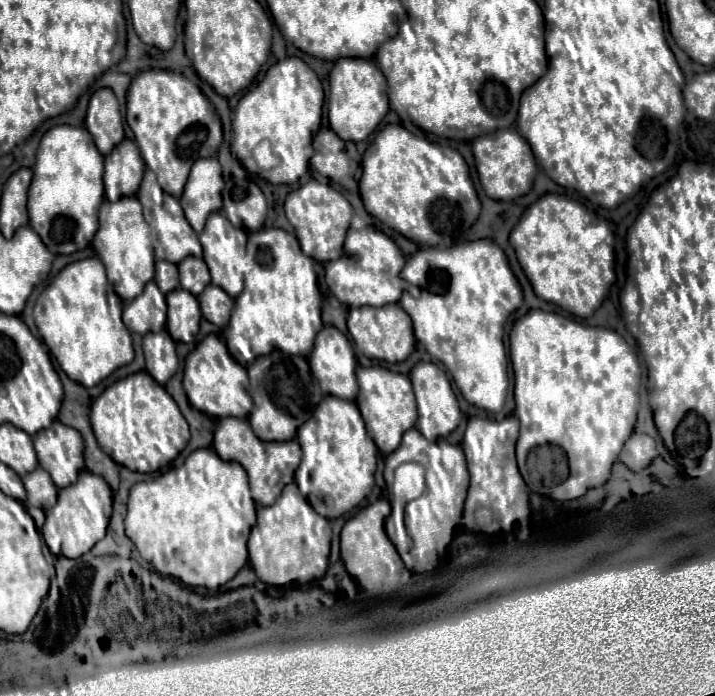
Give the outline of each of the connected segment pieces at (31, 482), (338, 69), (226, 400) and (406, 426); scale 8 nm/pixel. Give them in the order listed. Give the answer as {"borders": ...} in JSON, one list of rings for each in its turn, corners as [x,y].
{"borders":[[[[37,467],[35,471],[27,473],[23,477],[25,489],[27,489],[27,503],[35,505],[39,509],[51,509],[57,503],[57,487],[51,483],[51,477],[47,471]]],[[[339,59],[329,73],[329,87],[329,125],[341,139],[355,143],[367,139],[389,111],[387,81],[373,61]]],[[[207,335],[195,351],[187,355],[183,387],[189,403],[211,417],[247,419],[251,413],[251,397],[247,393],[247,371],[227,351],[227,345],[217,335]]],[[[359,367],[357,381],[359,381],[357,407],[363,415],[367,433],[375,441],[379,451],[383,455],[389,455],[399,447],[403,433],[415,427],[415,421],[417,421],[417,407],[415,407],[411,381],[407,375],[393,373],[385,367]]]]}

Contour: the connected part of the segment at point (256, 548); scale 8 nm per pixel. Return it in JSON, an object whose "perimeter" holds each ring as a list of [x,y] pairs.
{"perimeter":[[[289,483],[273,505],[257,509],[257,527],[251,529],[247,541],[249,563],[257,577],[268,585],[310,583],[325,575],[330,543],[329,521],[315,513],[295,483]]]}

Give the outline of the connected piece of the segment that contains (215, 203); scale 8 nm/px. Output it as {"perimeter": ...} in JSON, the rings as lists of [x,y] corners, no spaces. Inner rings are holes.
{"perimeter":[[[215,157],[195,161],[185,191],[181,195],[181,207],[185,211],[187,221],[197,233],[203,231],[207,217],[223,207],[221,191],[223,177],[219,161]]]}

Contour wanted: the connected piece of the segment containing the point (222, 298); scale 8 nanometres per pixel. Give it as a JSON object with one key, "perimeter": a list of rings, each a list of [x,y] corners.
{"perimeter":[[[207,285],[203,293],[197,297],[201,313],[207,321],[211,321],[217,327],[225,327],[229,323],[229,315],[233,309],[233,299],[215,285]]]}

